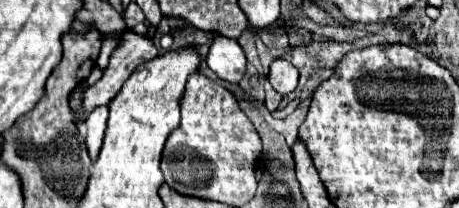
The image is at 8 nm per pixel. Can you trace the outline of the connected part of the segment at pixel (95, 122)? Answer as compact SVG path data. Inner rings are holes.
M98 107L84 121L84 125L86 125L86 147L88 147L92 161L98 159L98 153L100 153L100 147L102 147L102 141L104 141L106 119L108 119L108 107Z

